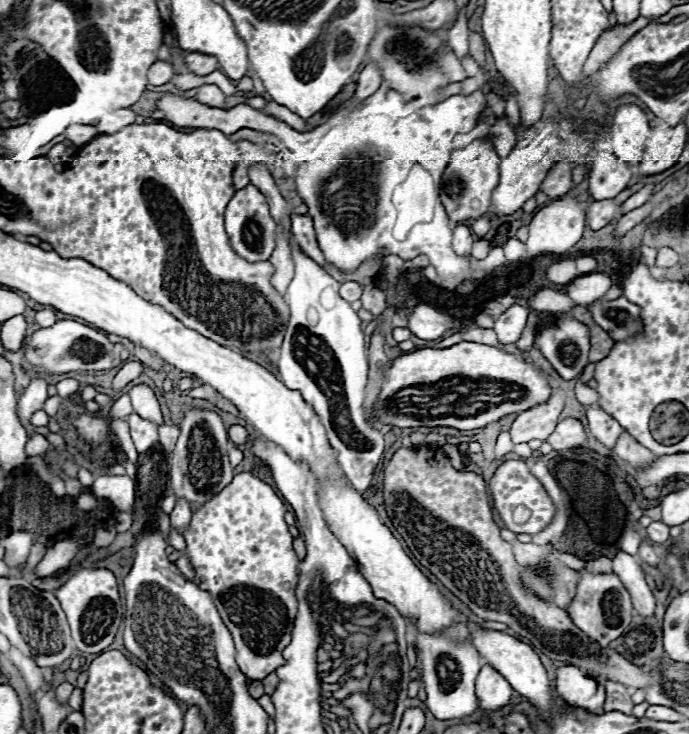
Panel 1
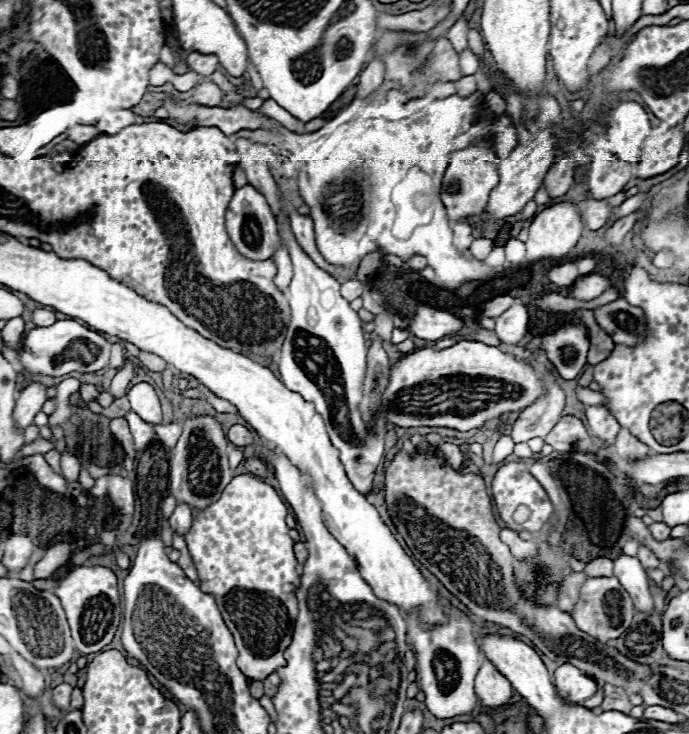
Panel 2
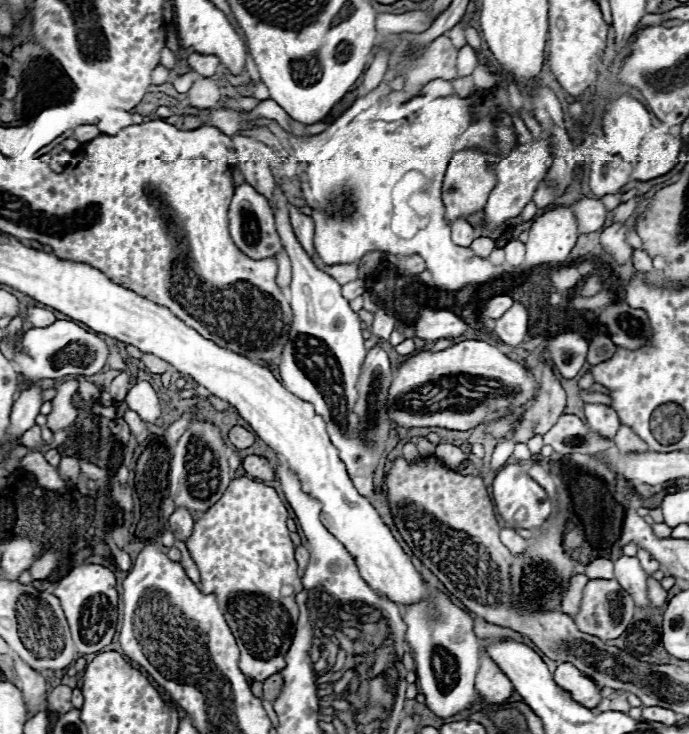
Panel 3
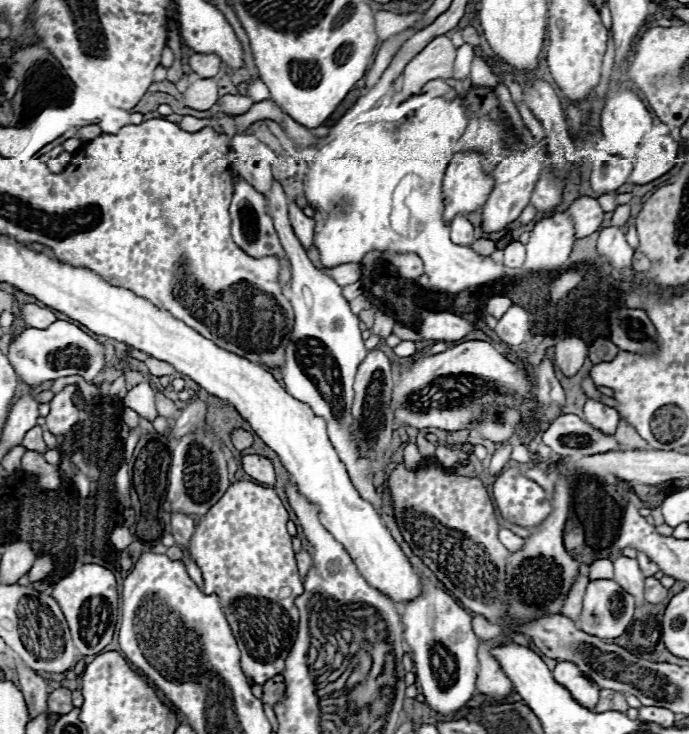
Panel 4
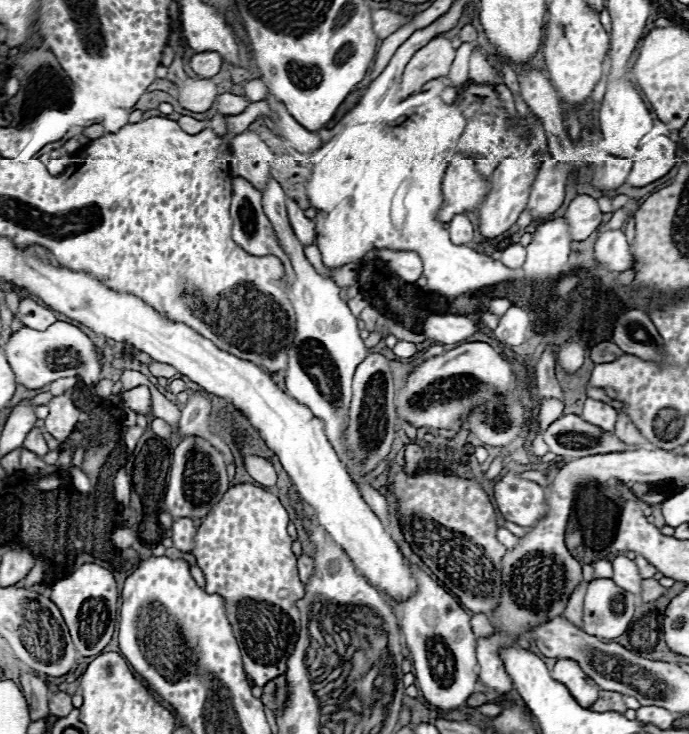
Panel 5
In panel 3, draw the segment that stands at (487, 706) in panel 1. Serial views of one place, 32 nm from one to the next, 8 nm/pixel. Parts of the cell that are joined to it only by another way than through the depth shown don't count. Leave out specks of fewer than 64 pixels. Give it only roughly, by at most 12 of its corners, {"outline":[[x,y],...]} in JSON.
{"outline":[[480,648],[476,690],[488,704],[512,694],[510,680]]}

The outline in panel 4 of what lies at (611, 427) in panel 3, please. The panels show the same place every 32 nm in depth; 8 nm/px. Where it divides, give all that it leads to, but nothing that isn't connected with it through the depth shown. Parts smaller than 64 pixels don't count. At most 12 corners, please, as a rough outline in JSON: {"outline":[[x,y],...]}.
{"outline":[[586,400],[584,420],[604,434],[614,434],[618,412]]}

